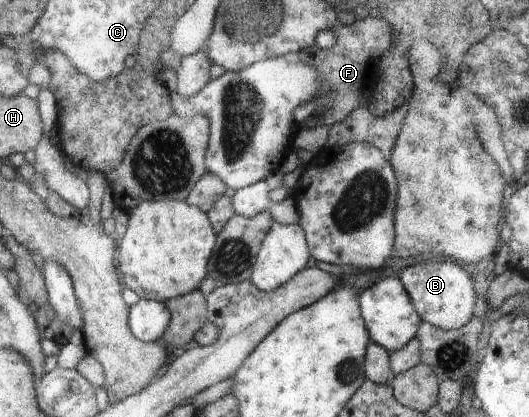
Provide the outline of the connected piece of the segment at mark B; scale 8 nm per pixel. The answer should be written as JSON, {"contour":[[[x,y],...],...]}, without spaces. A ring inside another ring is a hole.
{"contour":[[[454,260],[424,261],[406,266],[401,271],[399,279],[403,281],[422,322],[444,330],[459,329],[471,322],[475,315],[476,294],[472,290],[470,276]]]}

